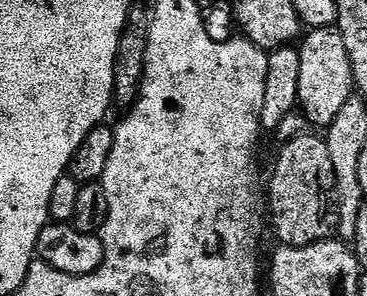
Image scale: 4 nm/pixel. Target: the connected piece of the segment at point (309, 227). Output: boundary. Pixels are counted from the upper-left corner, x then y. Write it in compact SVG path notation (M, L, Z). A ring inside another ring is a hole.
M302 132L282 143L283 151L275 162L271 183L267 186L267 202L271 205L271 226L278 240L285 246L308 246L314 242L326 242L336 233L339 225L339 201L335 193L333 160L329 160L329 148L322 137Z

